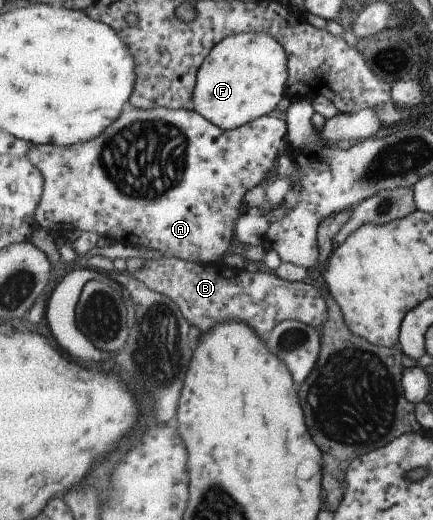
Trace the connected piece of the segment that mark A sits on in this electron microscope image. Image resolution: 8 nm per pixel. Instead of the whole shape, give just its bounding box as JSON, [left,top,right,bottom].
[28,104,289,263]

